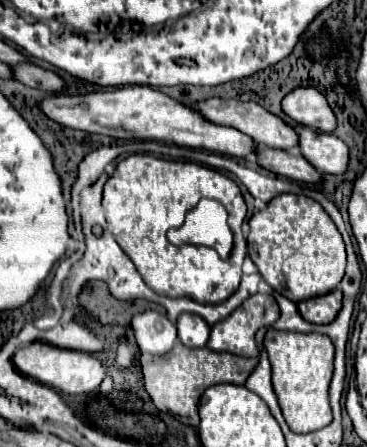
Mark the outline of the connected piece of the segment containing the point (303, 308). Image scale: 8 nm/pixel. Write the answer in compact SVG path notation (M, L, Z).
M333 289L327 295L305 299L297 303L297 307L303 319L307 319L309 323L331 323L341 309L341 289Z

